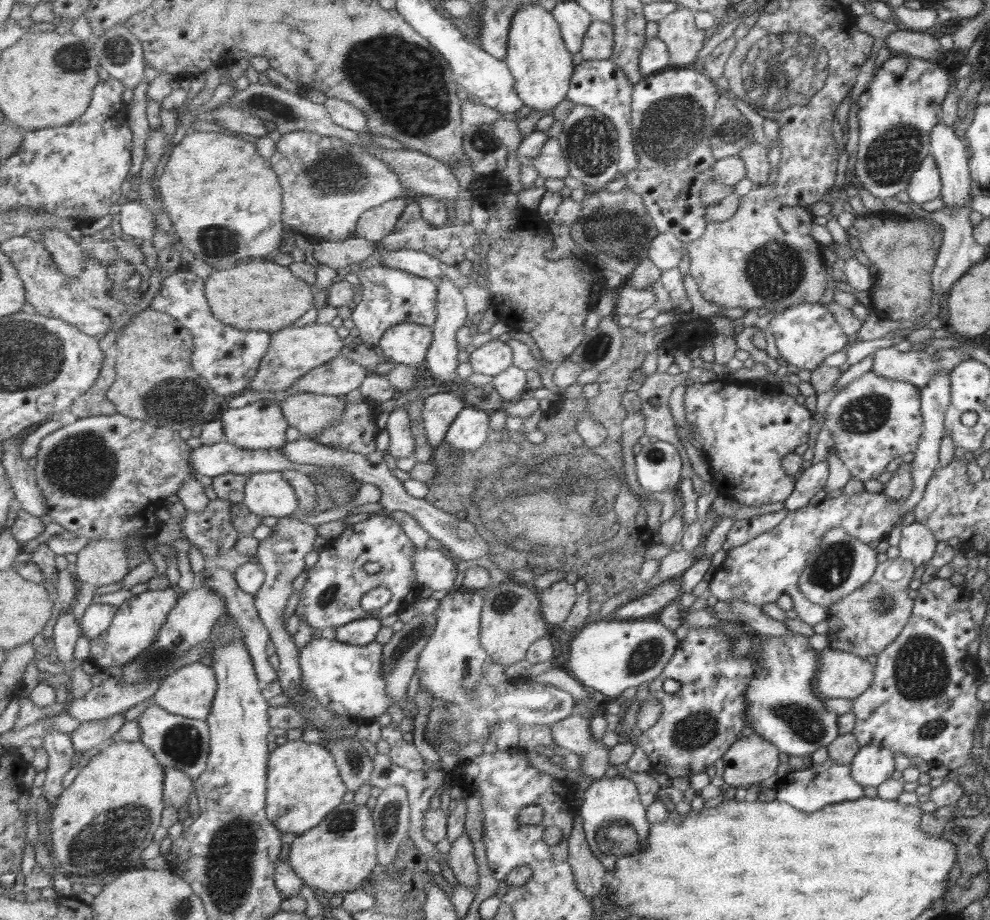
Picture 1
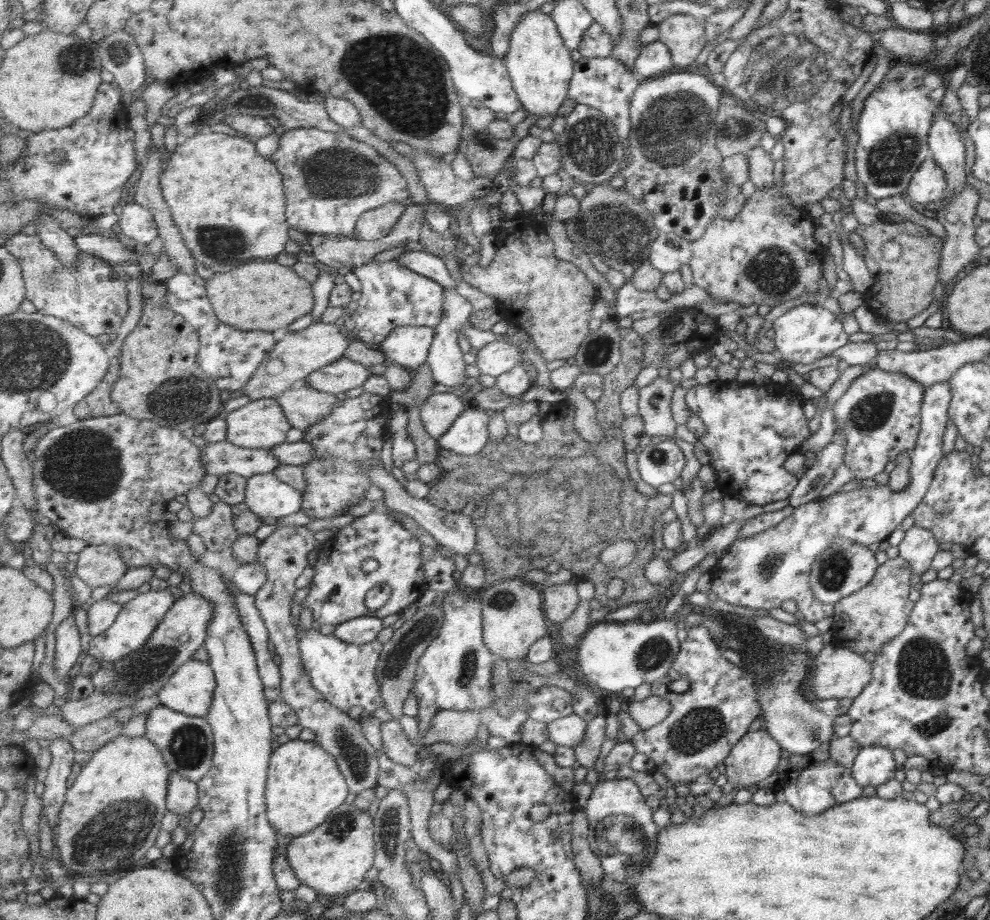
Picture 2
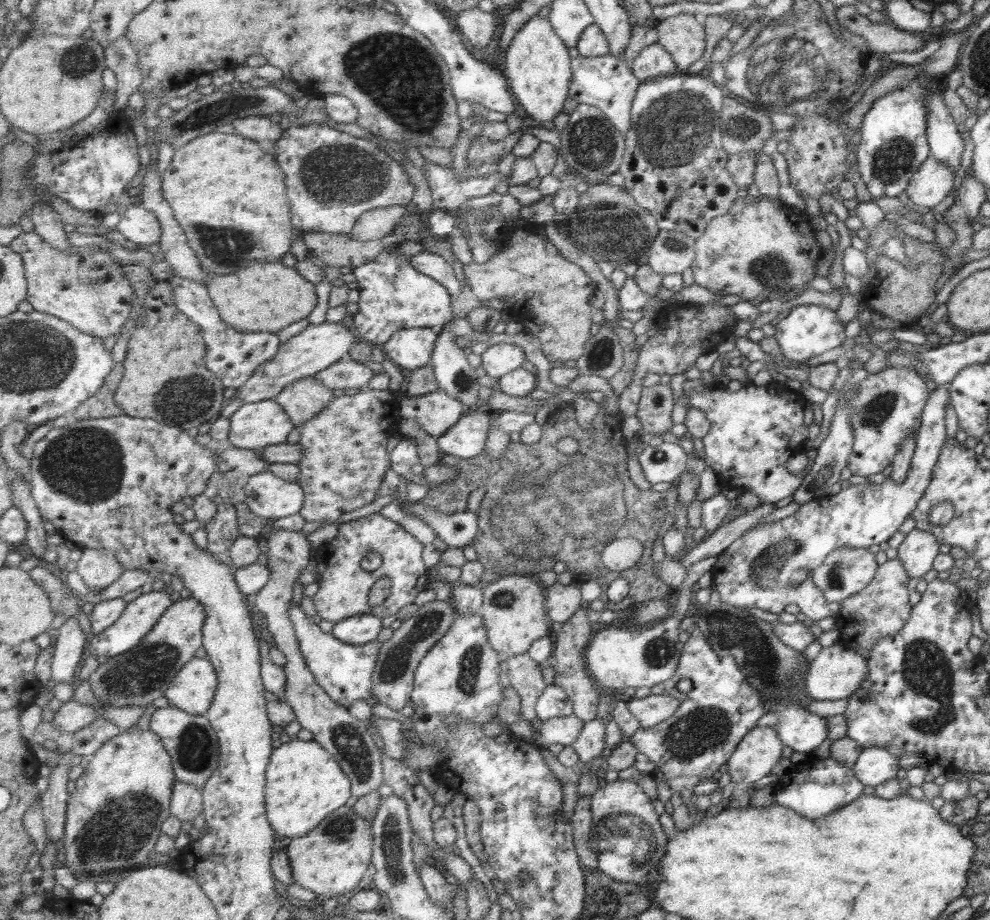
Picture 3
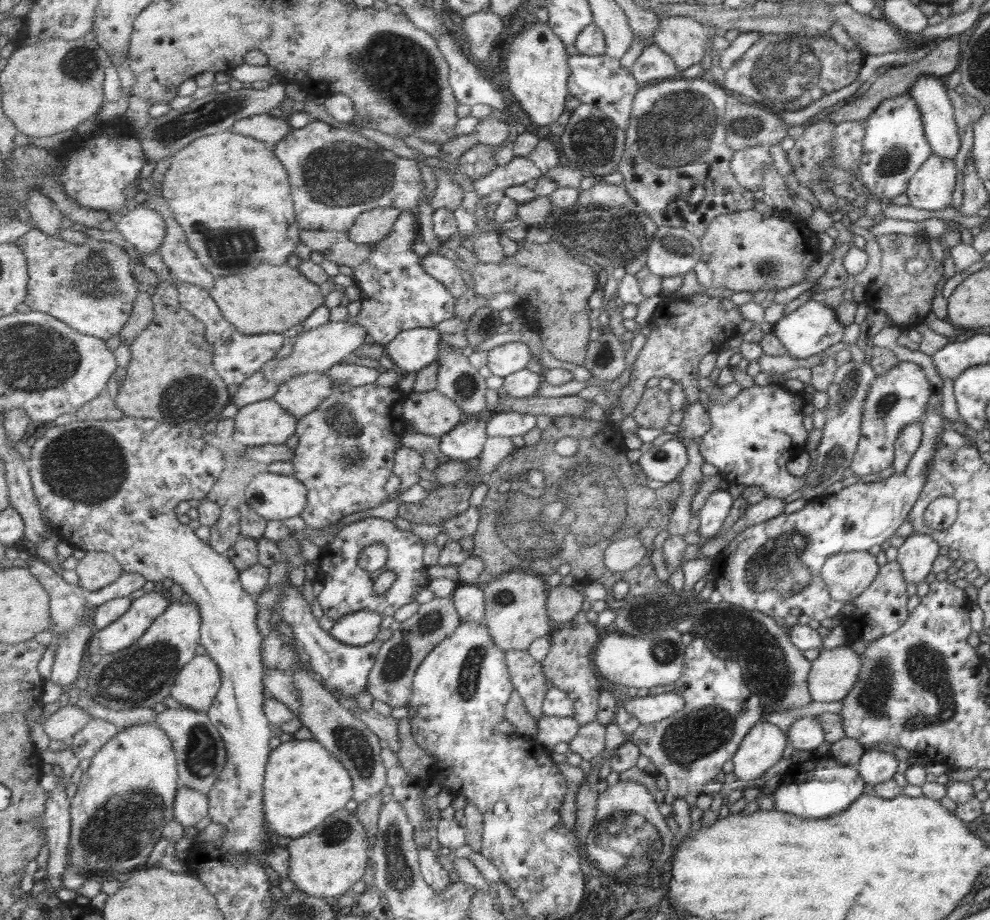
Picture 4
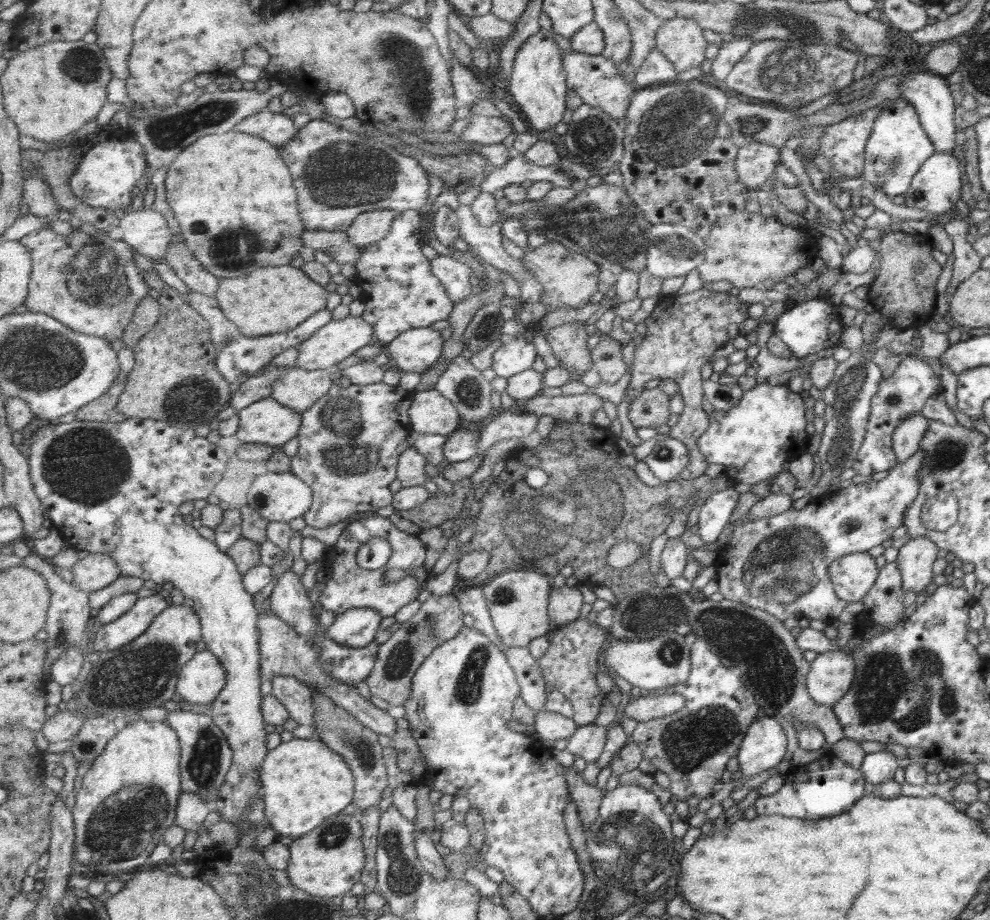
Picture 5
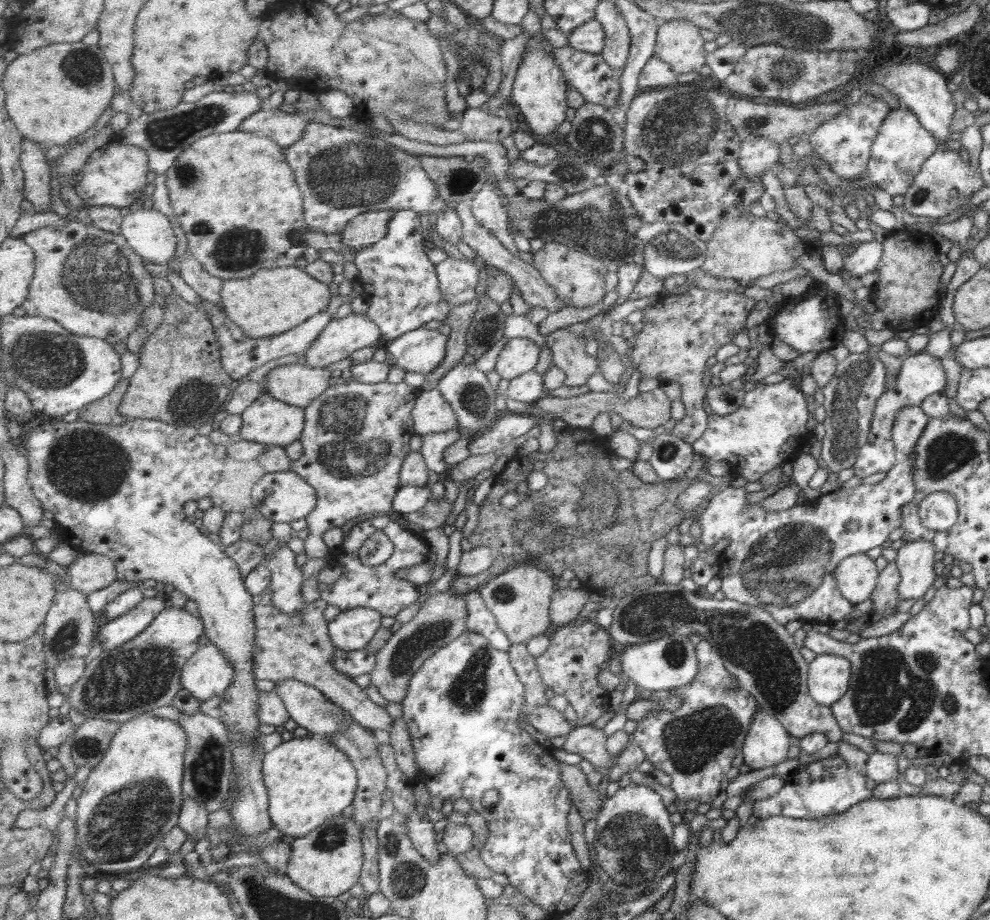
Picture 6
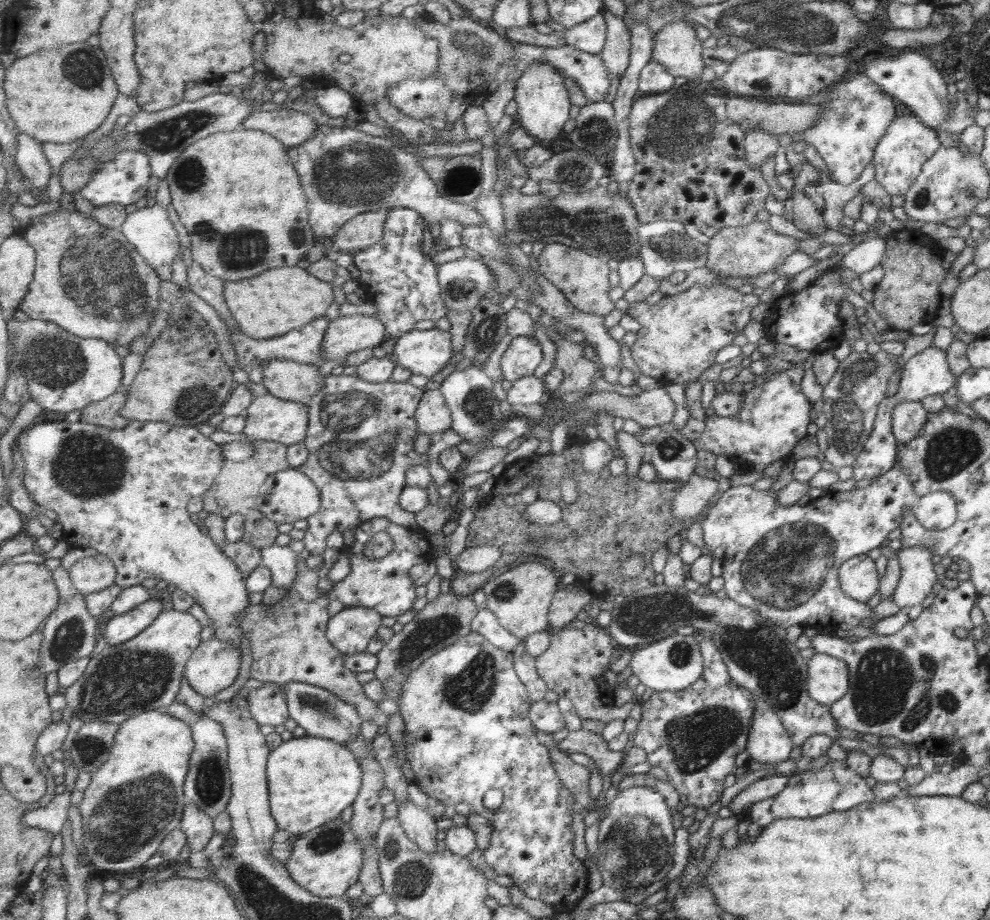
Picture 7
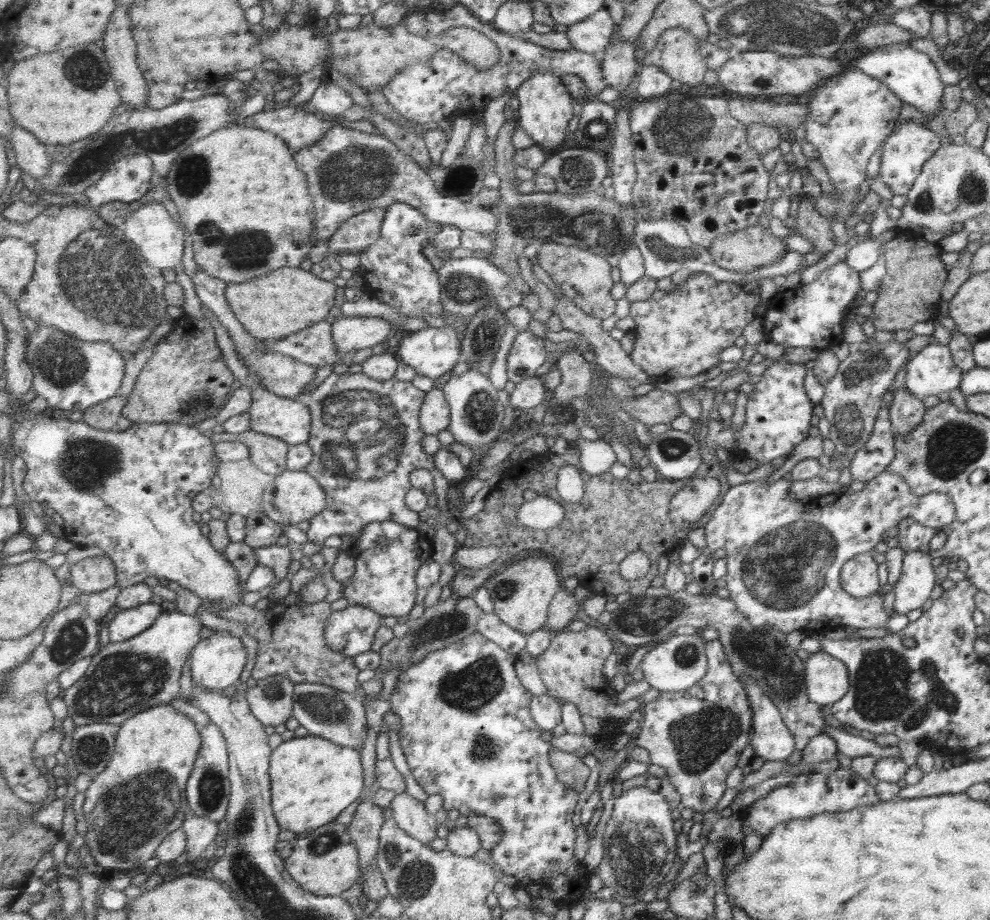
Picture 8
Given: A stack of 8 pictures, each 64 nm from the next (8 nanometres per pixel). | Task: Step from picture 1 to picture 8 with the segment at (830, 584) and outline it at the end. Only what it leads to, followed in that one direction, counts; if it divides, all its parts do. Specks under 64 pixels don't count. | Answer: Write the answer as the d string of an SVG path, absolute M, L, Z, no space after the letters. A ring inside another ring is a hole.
M872 552L853 555L845 561L839 574L841 588L855 598L865 598L880 588L877 582L877 563L871 557Z

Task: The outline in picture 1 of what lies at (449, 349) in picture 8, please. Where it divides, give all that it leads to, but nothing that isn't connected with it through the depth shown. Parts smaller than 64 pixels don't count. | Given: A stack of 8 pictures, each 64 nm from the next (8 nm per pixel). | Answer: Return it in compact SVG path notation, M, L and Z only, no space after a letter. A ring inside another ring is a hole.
M401 322L388 328L377 348L386 360L422 368L433 339L432 327L413 322Z

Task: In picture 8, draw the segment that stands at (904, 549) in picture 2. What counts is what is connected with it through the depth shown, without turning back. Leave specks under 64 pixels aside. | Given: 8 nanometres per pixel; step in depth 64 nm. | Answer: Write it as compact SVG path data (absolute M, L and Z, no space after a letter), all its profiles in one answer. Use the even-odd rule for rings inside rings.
M917 550L905 551L901 562L901 572L891 590L893 612L907 614L921 608L935 586L935 574L930 558Z

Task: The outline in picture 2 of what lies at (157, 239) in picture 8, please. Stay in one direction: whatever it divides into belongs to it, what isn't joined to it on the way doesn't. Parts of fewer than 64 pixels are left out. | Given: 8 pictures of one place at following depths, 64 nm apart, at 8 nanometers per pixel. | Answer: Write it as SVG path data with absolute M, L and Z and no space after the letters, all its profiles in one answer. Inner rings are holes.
M136 203L123 204L118 215L120 230L135 240L140 248L160 236L156 219L147 207Z

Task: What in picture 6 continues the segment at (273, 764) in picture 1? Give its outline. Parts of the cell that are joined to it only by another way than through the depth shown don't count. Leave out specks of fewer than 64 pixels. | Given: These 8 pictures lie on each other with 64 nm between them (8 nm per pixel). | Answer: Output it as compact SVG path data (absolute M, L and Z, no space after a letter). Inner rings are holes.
M312 735L282 741L269 751L264 761L264 778L273 824L294 838L304 837L329 818L343 814L353 804L360 785L356 765L345 751L326 737Z

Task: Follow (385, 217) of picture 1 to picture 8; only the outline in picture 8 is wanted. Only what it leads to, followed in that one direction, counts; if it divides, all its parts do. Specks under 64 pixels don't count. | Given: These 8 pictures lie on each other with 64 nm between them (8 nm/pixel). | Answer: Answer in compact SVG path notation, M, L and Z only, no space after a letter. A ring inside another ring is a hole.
M377 208L365 210L349 218L340 230L327 241L330 253L355 254L365 251L381 238L386 210Z

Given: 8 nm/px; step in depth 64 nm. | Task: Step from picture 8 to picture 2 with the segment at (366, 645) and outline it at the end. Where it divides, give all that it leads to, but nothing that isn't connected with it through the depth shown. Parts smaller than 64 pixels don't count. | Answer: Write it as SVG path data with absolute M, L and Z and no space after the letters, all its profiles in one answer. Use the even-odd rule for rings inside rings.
M369 615L341 623L336 626L333 635L342 642L365 645L377 641L383 630L383 620Z

